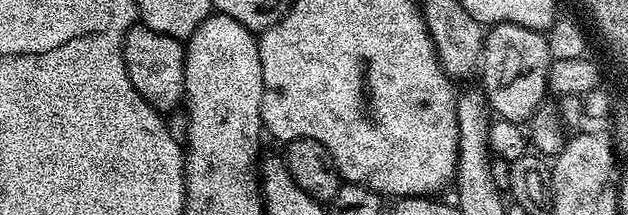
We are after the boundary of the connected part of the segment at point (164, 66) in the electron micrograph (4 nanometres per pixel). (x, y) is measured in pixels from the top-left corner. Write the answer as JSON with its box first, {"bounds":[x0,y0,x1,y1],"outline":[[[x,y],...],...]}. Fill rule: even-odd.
{"bounds":[124,24,184,112],"outline":[[[133,24],[124,37],[124,63],[130,76],[130,84],[155,109],[161,112],[171,112],[181,105],[184,98],[184,52],[181,39],[171,38],[162,32],[154,32],[154,28],[143,24]]]}

